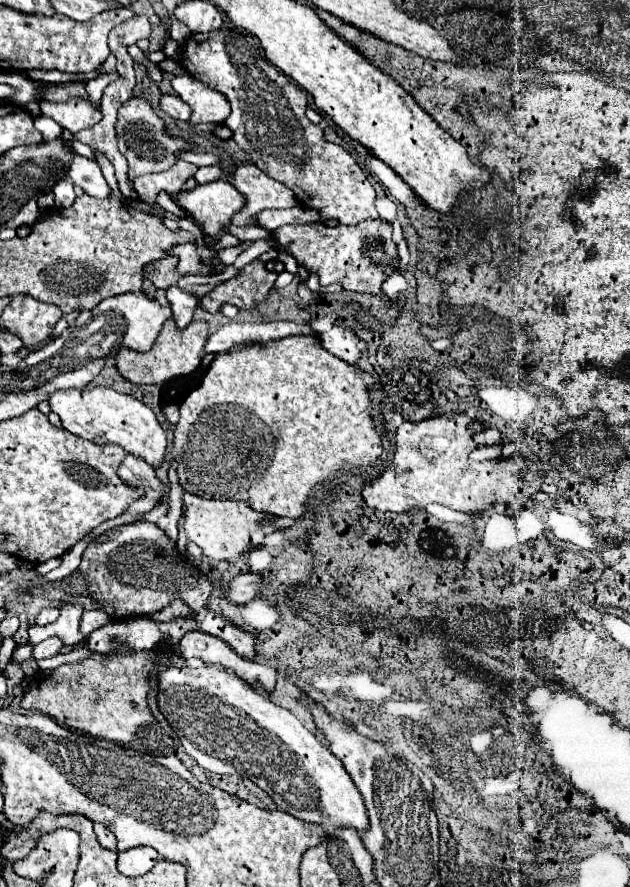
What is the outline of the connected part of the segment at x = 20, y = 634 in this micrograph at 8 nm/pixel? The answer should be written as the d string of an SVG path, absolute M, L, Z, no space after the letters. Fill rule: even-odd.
M25 612L21 613L19 616L20 619L20 627L18 631L14 634L13 639L16 644L23 645L29 642L29 623L28 623L28 616Z

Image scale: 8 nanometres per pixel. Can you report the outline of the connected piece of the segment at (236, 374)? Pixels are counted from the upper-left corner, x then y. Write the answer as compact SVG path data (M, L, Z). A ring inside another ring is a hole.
M286 337L286 339L278 339L278 341L270 341L270 343L254 343L242 349L234 349L234 351L226 351L214 357L214 361L210 363L208 373L204 375L204 381L200 383L200 387L196 387L194 391L188 393L188 397L182 401L180 405L180 421L176 423L176 431L174 431L174 459L178 461L178 481L182 485L184 491L198 495L198 497L208 497L208 499L240 499L240 501L248 501L248 505L252 505L252 509L256 509L258 513L270 513L270 515L284 515L284 517L300 517L304 513L304 501L310 495L312 487L324 481L334 481L338 479L340 473L348 473L354 467L360 465L368 465L374 463L380 453L382 453L382 439L380 433L376 431L372 417L370 417L370 397L368 397L368 385L372 383L372 377L358 369L356 365L348 365L344 361L340 361L338 357L334 357L332 353L328 353L318 337Z

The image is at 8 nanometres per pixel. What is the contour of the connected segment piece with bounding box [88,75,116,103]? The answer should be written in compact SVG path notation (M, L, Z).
M114 75L114 77L96 77L96 79L88 79L88 93L90 93L92 101L100 103L100 97L102 97L104 87L106 87L108 83L112 83L114 79L116 79L116 75Z

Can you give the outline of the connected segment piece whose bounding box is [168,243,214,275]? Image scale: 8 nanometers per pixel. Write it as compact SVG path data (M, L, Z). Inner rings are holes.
M194 243L176 245L168 253L178 257L176 269L178 269L180 275L214 275L214 269L202 261L202 257L198 255Z

